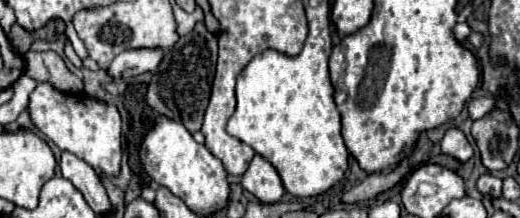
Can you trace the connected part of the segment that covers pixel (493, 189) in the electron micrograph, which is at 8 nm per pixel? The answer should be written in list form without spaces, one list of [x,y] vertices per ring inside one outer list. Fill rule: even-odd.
[[[484,174],[478,178],[478,190],[488,200],[502,198],[502,180],[492,176],[492,174]]]

